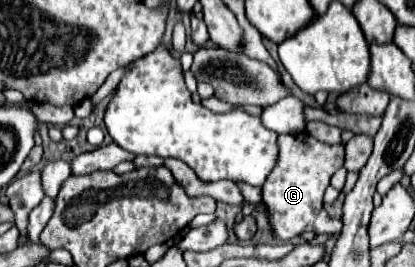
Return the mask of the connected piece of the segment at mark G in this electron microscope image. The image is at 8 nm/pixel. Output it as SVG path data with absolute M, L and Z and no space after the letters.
M306 132L282 134L278 136L278 146L278 164L262 188L272 236L282 242L288 242L308 230L314 230L316 234L338 236L342 230L342 220L328 216L323 206L323 195L330 185L332 174L344 166L344 146L320 142Z

